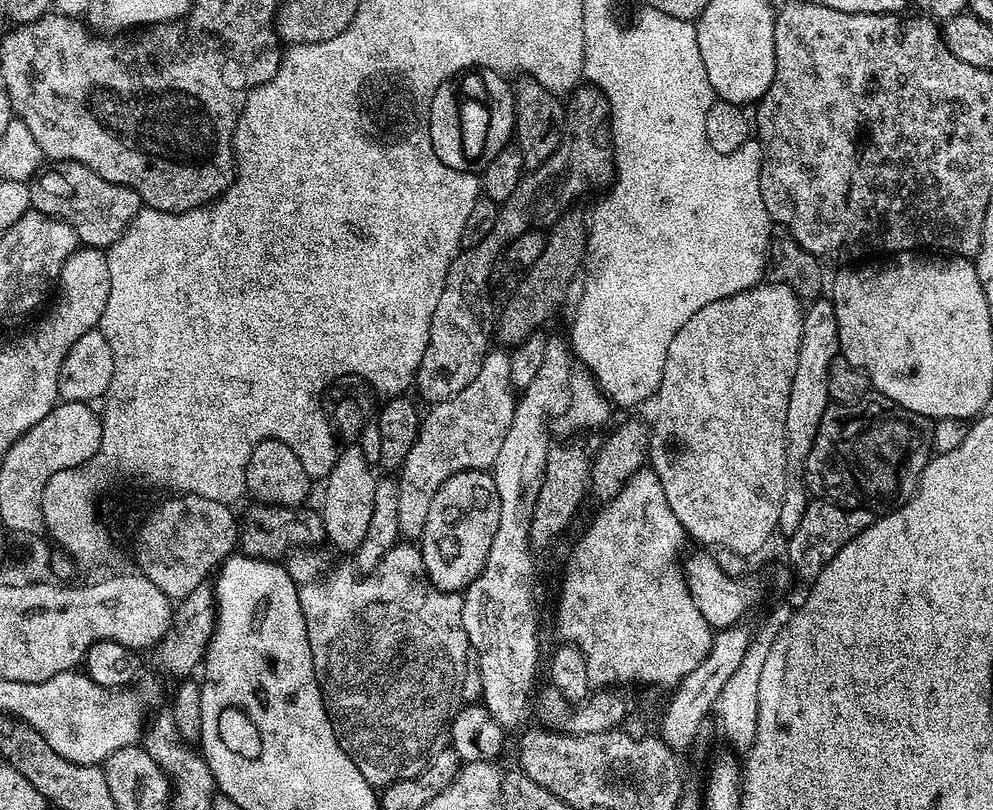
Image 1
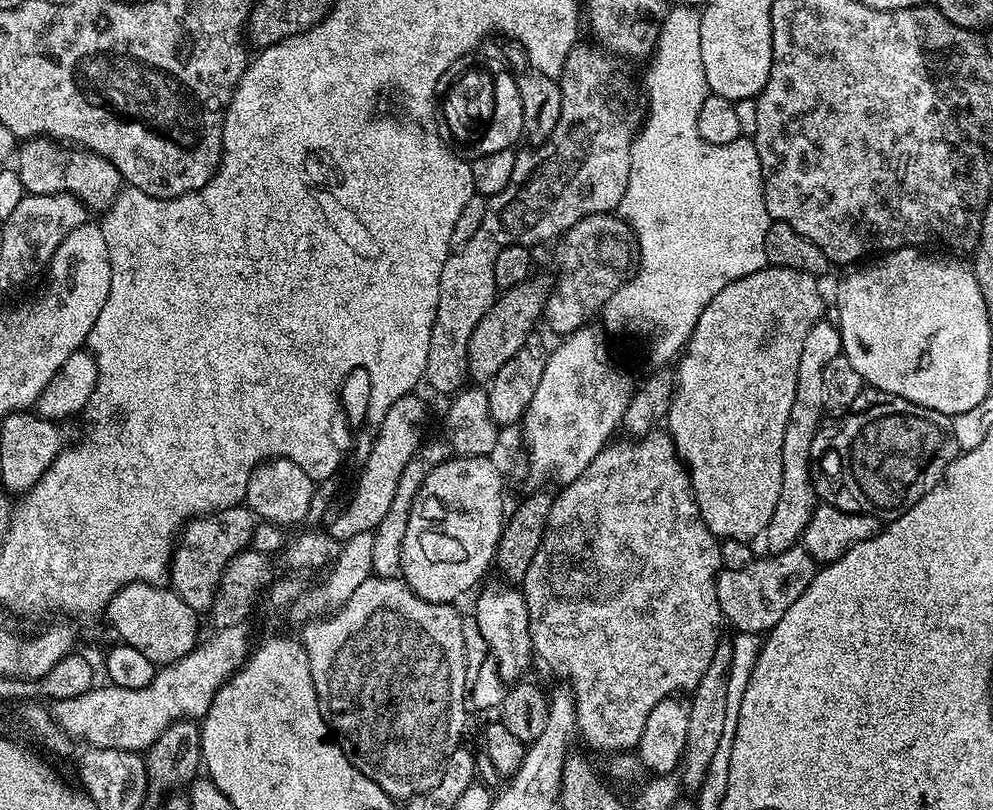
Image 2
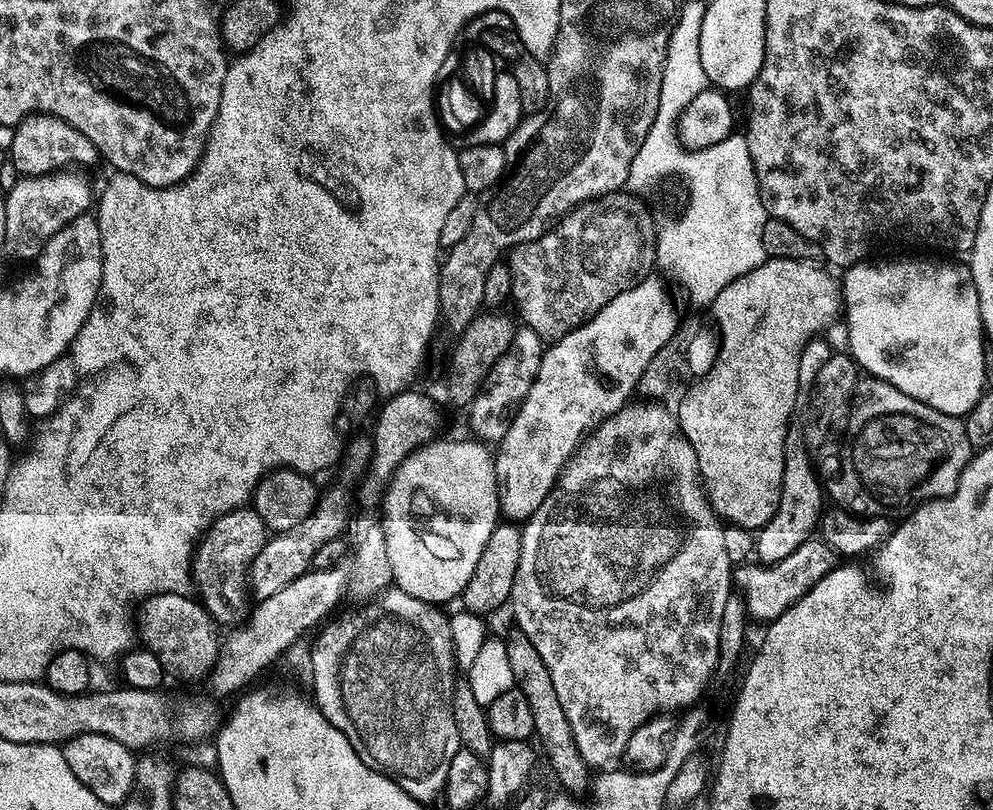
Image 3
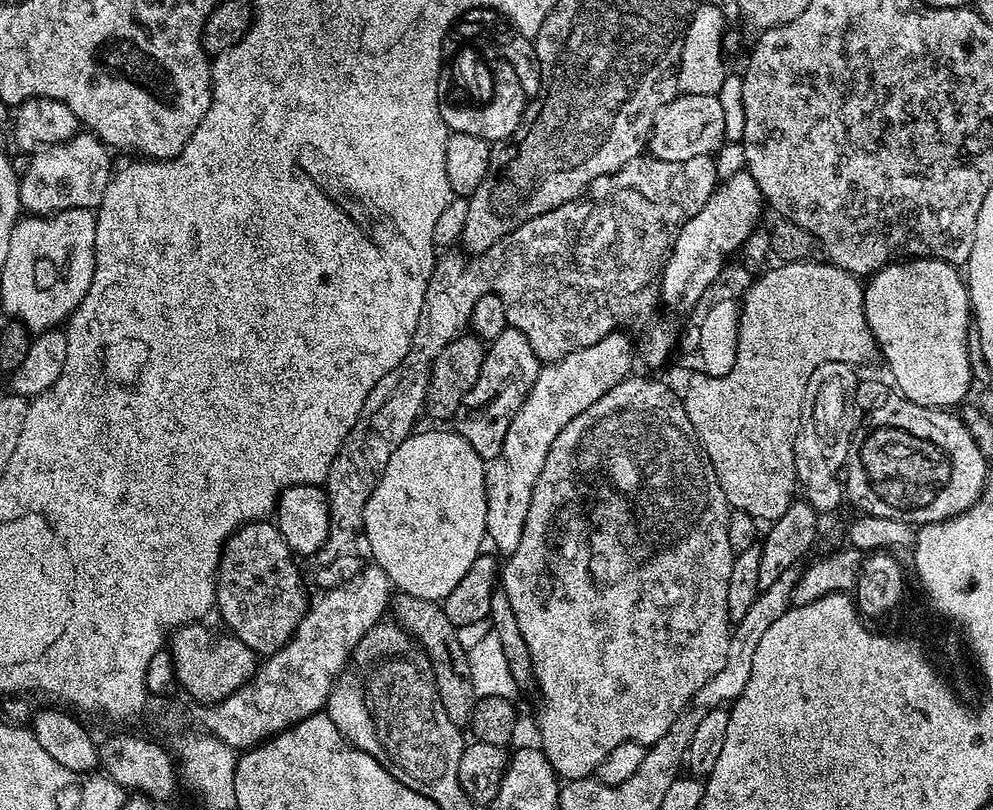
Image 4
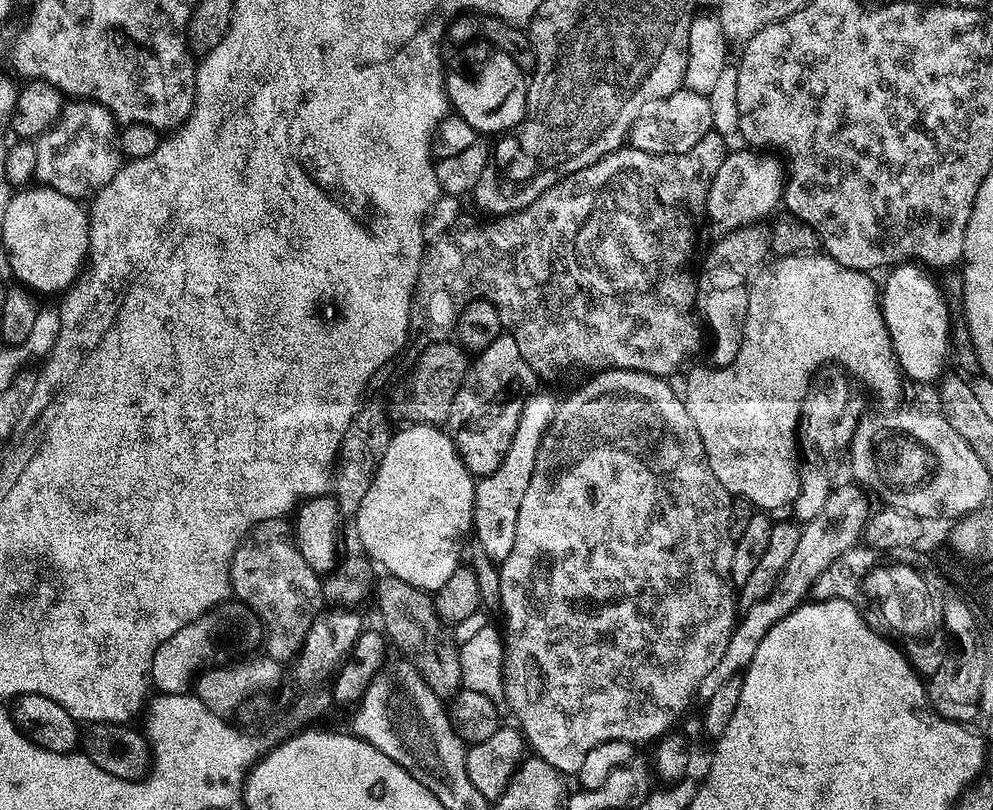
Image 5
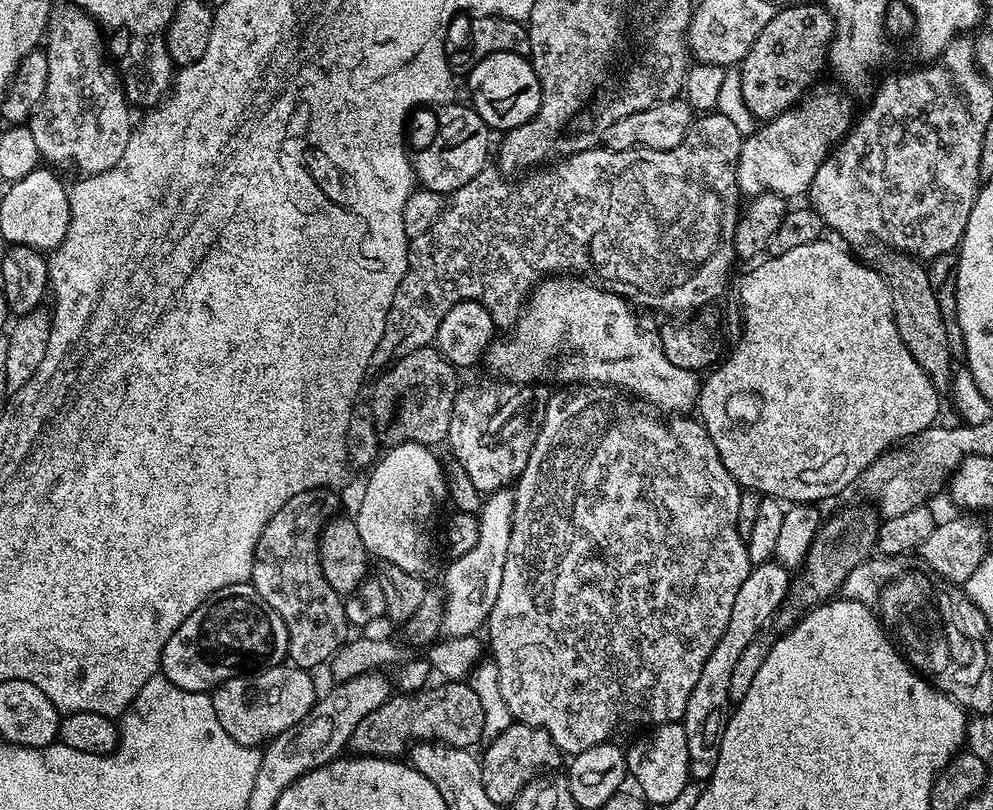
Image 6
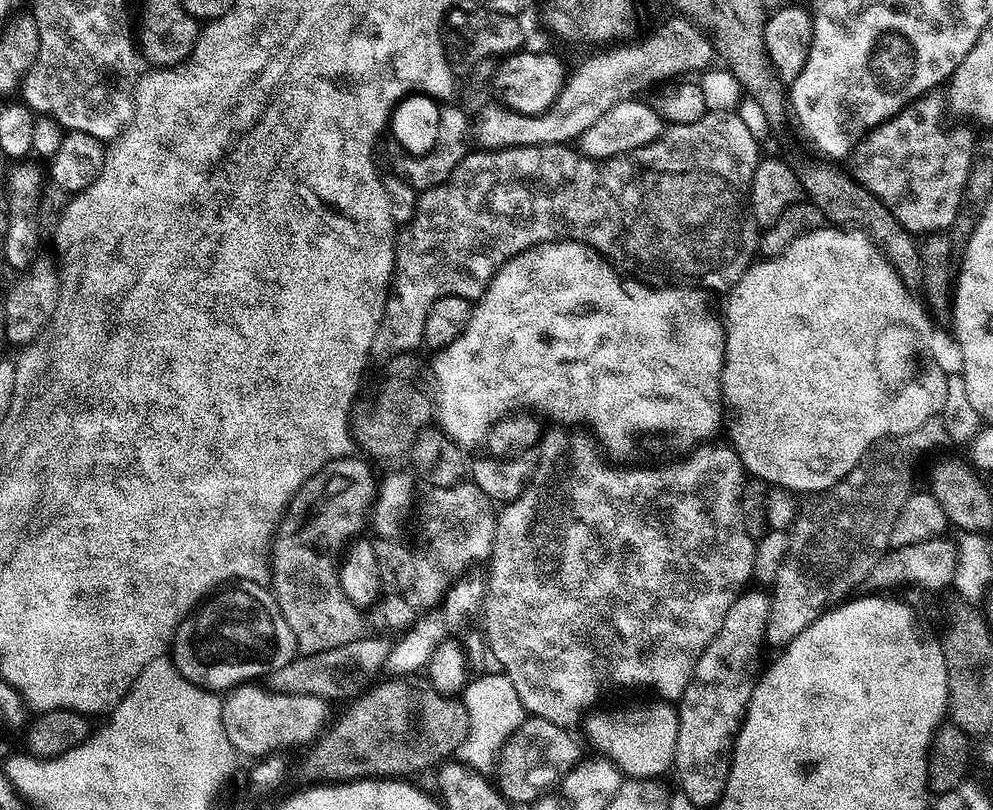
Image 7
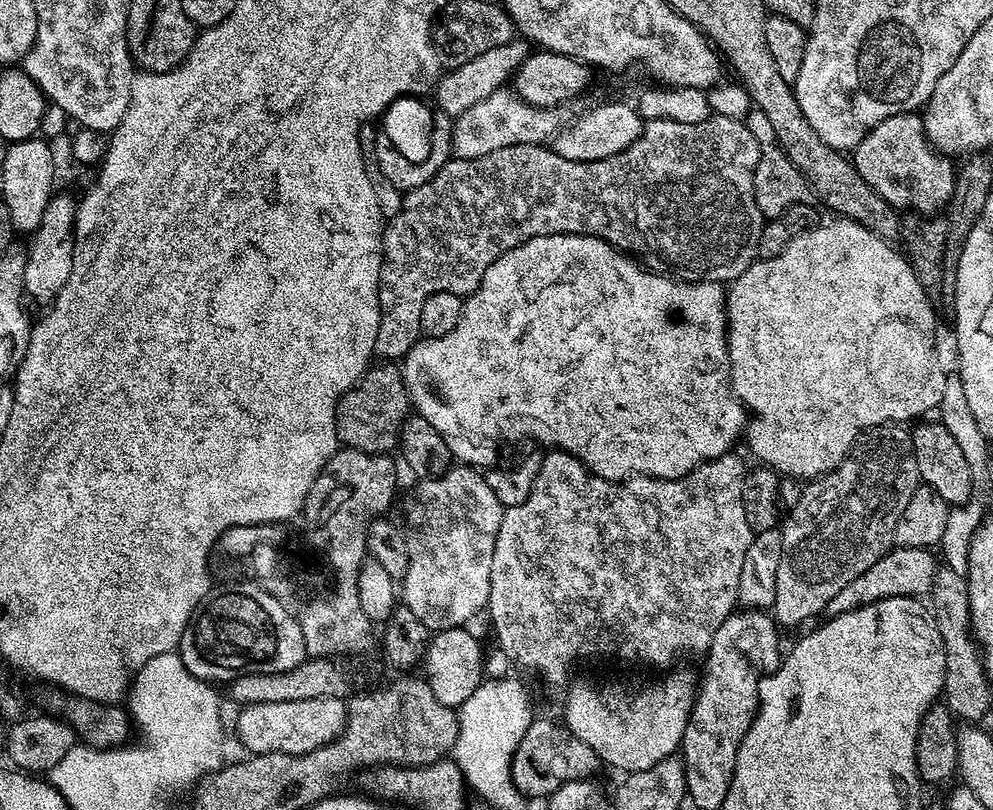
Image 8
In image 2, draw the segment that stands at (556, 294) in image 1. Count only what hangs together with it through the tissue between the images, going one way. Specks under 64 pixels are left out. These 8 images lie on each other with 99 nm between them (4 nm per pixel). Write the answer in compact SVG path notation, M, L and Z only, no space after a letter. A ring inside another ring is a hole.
M533 275L531 278L516 284L512 288L505 288L497 295L495 302L490 306L490 310L486 310L486 314L482 314L482 322L478 322L478 326L474 326L474 334L470 334L470 346L468 347L468 375L477 385L487 385L494 378L494 374L498 374L498 370L502 370L502 366L506 366L506 362L510 362L510 358L514 358L514 354L518 354L518 350L522 350L522 346L527 340L533 339L536 323L541 323L544 307L548 305L548 297L550 295L550 280L544 276Z

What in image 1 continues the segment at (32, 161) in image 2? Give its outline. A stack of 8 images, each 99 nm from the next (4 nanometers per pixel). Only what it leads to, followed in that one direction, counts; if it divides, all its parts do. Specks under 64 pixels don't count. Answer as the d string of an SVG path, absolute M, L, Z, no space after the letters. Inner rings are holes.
M58 160L45 167L29 183L31 211L65 220L74 230L77 241L85 248L111 248L140 213L142 201L134 190L121 184L106 182L94 170L73 160Z

